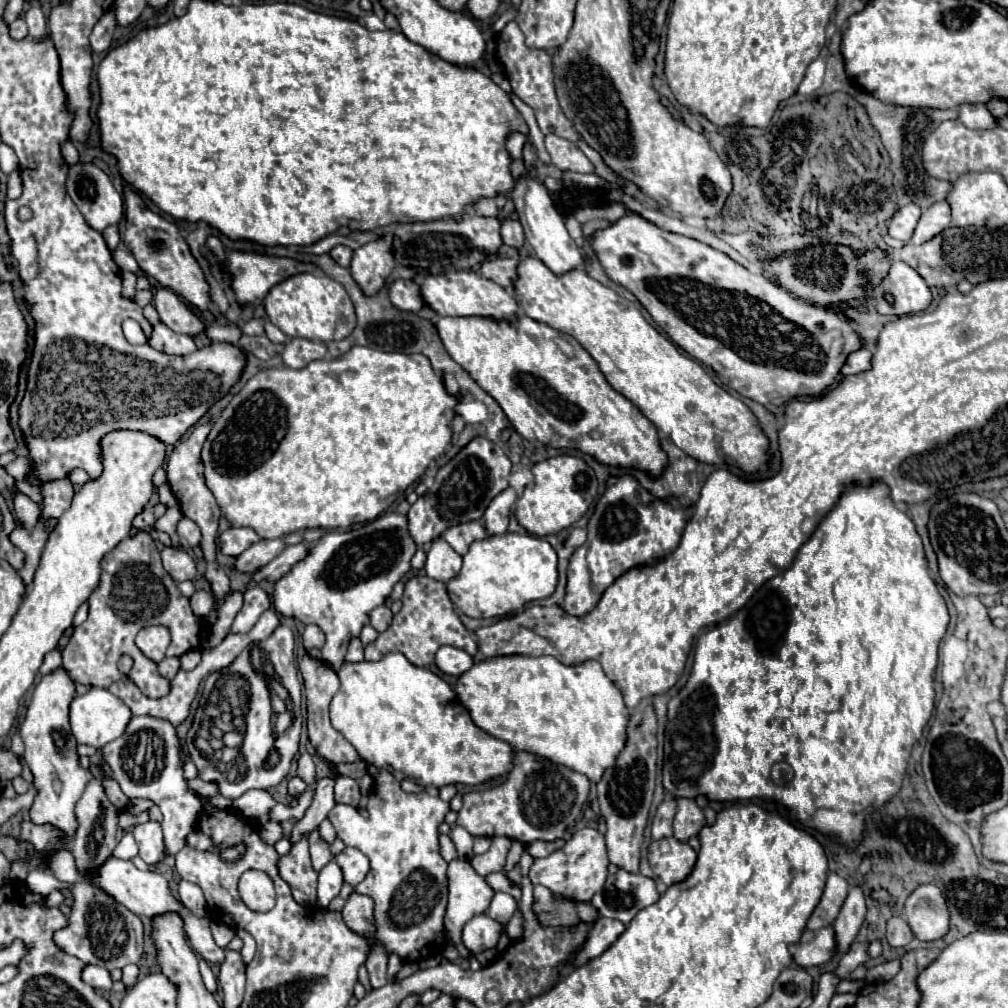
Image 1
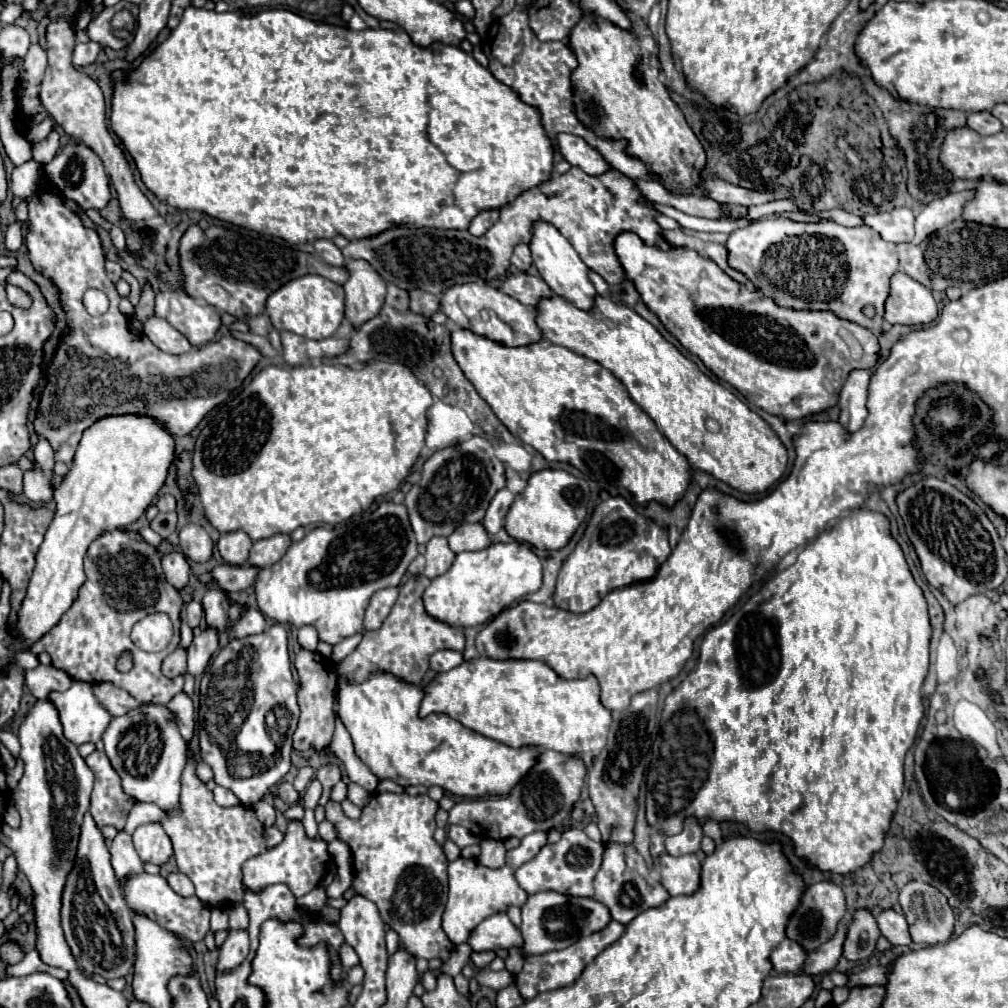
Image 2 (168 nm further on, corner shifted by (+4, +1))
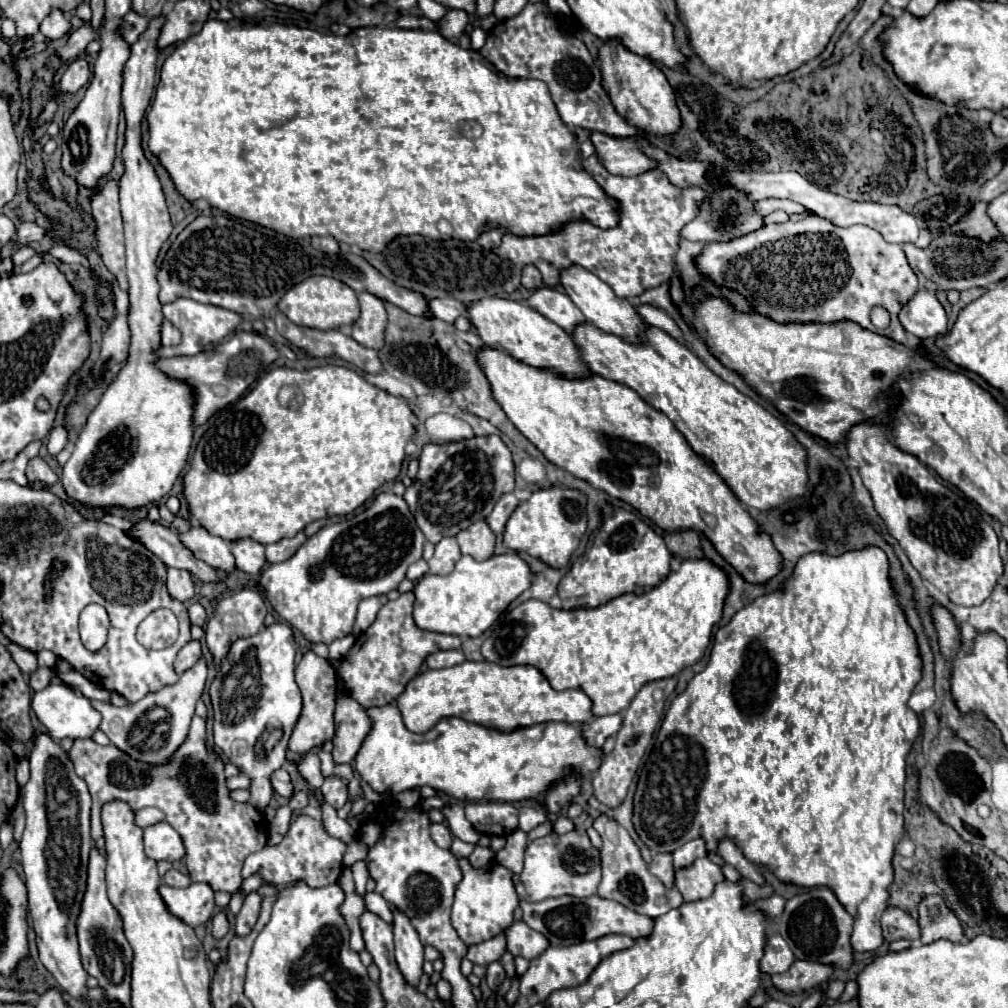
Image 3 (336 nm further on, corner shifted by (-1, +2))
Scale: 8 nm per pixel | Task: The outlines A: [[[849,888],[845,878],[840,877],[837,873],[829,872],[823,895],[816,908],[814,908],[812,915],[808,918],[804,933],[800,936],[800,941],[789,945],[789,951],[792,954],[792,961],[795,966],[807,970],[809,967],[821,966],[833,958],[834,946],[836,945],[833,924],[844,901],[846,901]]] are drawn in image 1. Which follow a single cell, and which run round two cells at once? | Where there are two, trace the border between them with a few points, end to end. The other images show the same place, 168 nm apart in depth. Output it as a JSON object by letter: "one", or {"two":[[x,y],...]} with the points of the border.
{"A":{"two":[[832,926],[826,925],[815,930],[805,930]]}}

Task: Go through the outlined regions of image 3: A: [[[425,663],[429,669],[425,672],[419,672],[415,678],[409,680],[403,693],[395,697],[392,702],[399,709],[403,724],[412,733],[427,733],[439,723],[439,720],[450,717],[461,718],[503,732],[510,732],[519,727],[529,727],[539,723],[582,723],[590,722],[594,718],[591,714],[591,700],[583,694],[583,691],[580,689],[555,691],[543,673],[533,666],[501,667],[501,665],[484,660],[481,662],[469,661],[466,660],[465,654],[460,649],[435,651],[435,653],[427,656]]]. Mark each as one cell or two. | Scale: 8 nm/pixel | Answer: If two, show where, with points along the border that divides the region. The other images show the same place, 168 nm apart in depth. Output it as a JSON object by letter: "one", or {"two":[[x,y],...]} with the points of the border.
{"A":{"two":[[466,660],[452,666],[429,669]]}}

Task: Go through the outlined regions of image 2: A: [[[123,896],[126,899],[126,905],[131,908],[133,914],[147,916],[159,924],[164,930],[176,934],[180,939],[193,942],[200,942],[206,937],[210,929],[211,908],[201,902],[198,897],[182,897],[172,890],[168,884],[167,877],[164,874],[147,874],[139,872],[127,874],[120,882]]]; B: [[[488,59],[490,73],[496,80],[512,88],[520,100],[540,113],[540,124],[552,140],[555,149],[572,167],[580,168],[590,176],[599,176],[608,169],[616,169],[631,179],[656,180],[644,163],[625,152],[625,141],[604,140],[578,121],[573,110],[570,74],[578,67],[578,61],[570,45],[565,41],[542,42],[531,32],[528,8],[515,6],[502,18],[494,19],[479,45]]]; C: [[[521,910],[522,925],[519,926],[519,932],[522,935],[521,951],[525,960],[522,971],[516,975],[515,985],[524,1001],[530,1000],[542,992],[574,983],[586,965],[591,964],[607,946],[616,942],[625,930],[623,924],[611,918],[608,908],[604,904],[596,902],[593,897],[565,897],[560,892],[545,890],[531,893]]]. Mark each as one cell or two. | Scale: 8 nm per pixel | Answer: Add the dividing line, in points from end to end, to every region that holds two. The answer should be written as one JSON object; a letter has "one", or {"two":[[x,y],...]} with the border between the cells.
{"A":"one","B":{"two":[[551,139],[561,132],[577,135],[593,147],[611,168]]},"C":{"two":[[612,919],[605,926],[592,933],[583,935],[562,949],[552,949],[525,957]]}}

